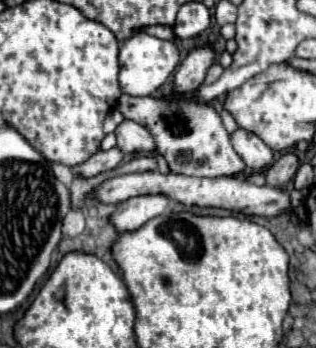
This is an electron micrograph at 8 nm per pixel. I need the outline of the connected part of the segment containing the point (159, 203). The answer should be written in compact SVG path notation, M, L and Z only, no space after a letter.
M134 196L118 204L116 212L110 216L116 232L134 232L144 226L148 220L160 216L168 206L166 196Z

